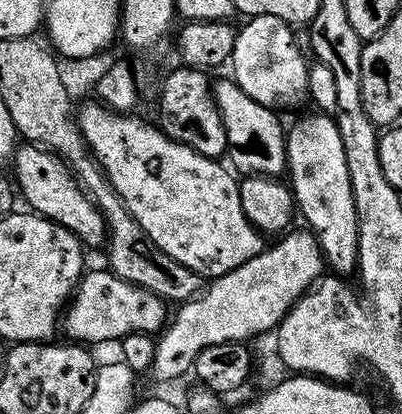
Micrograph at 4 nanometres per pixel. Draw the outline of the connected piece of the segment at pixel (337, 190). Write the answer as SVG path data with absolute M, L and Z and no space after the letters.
M311 113L287 129L288 182L295 205L308 222L307 227L313 232L327 267L335 275L348 276L357 269L358 212L352 198L344 142L341 141L338 123L331 115Z

